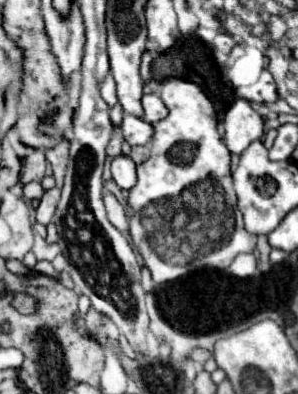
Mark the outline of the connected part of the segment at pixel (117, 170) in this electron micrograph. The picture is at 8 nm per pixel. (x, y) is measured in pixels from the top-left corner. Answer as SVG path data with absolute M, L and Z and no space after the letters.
M117 156L113 162L111 162L111 174L113 174L113 180L115 184L121 188L121 190L131 190L133 184L137 182L137 176L135 176L135 162L129 158L129 156Z

